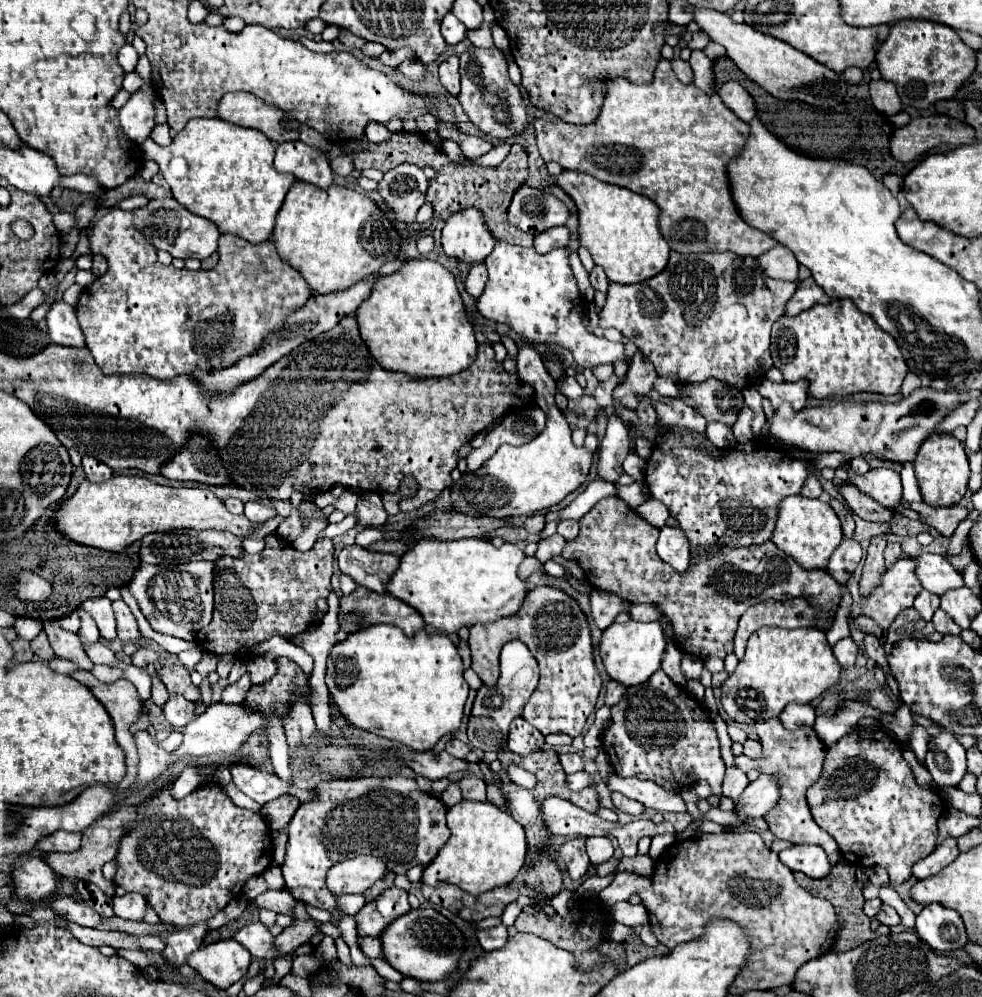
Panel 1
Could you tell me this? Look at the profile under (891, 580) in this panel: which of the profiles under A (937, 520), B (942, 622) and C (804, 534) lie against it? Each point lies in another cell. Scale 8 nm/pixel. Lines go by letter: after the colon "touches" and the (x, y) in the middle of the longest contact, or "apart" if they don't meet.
A: apart
B: apart
C: apart

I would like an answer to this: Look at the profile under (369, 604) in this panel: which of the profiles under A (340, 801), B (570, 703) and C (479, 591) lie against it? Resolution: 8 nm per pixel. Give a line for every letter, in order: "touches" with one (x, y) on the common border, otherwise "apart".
A: apart
B: apart
C: touches (408, 605)

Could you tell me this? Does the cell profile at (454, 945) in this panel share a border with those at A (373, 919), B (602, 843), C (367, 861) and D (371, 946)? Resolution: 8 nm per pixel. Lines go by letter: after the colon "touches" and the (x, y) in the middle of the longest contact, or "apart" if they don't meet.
A: touches (393, 921)
B: apart
C: apart
D: touches (381, 948)

